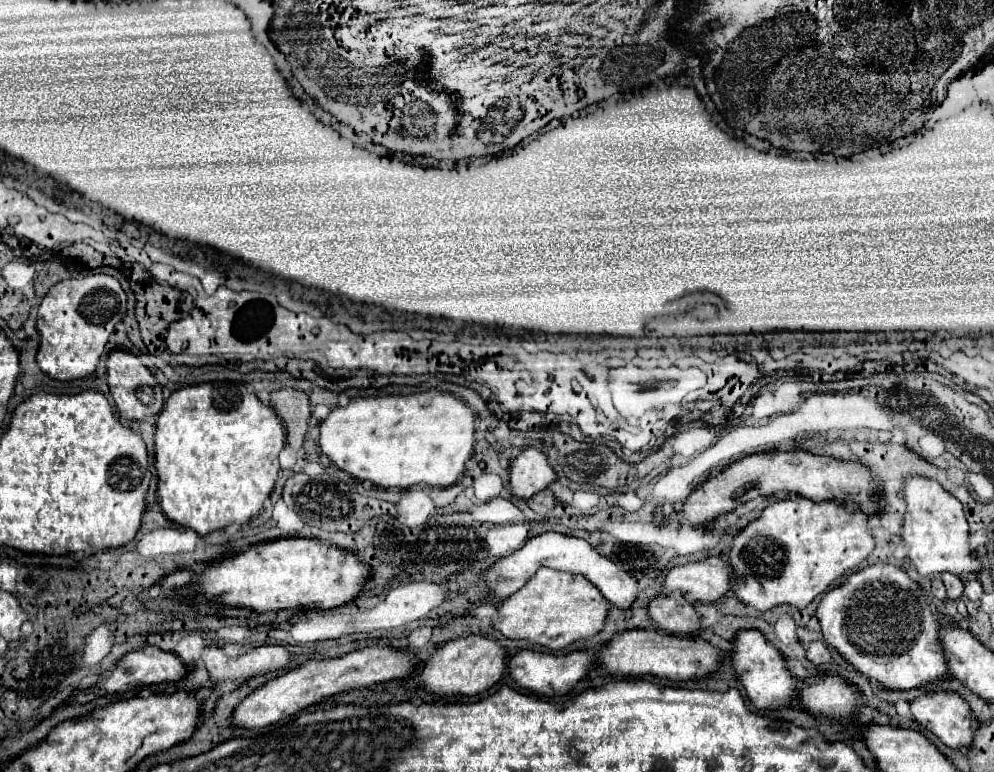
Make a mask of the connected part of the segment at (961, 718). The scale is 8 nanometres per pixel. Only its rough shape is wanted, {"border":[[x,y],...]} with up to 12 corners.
{"border":[[957,692],[911,702],[915,720],[945,746],[973,746],[975,720]]}

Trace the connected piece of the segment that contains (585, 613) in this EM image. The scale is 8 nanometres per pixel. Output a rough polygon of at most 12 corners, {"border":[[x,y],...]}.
{"border":[[543,566],[501,604],[505,638],[561,650],[605,628],[585,576]]}

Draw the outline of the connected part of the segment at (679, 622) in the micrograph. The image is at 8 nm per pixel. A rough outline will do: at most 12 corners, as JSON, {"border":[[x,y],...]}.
{"border":[[661,592],[653,622],[667,634],[695,636],[701,616],[681,592]]}

